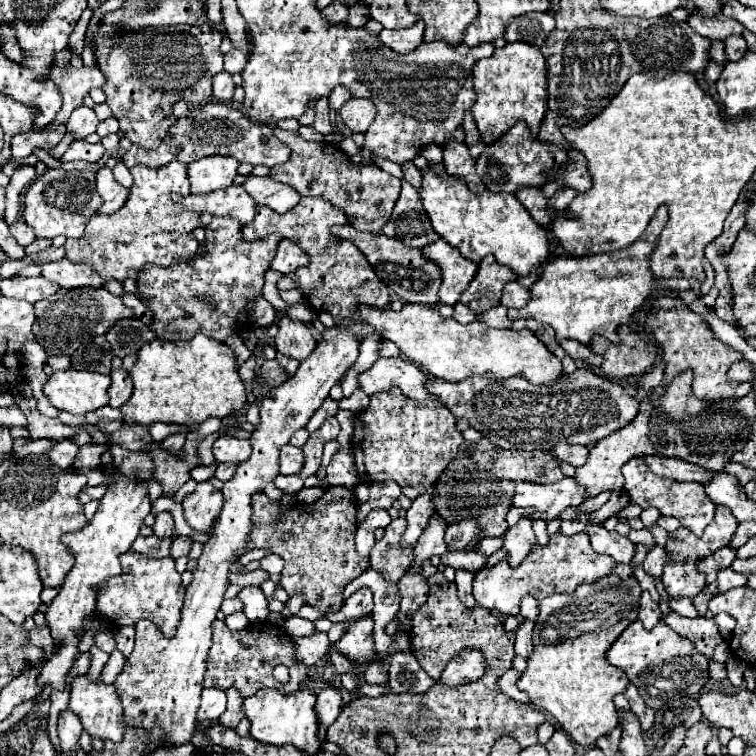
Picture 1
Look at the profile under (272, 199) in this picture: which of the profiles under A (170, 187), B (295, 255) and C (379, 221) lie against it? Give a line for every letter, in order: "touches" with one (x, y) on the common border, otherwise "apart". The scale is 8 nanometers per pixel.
A: apart
B: apart
C: touches (287, 184)

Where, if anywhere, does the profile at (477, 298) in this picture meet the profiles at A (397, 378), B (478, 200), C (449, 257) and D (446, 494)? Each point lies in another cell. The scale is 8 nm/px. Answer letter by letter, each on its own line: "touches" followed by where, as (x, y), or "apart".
A: apart
B: touches (499, 264)
C: touches (470, 282)
D: apart

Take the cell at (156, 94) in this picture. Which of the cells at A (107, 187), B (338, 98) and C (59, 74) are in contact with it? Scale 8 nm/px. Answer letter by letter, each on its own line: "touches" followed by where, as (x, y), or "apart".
A: apart
B: apart
C: touches (102, 73)

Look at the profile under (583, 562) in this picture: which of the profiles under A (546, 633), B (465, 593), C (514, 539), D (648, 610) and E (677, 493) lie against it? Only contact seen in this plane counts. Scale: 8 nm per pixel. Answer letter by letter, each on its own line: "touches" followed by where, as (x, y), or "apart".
A: touches (576, 588)
B: touches (472, 590)
C: touches (521, 561)
D: apart
E: apart

